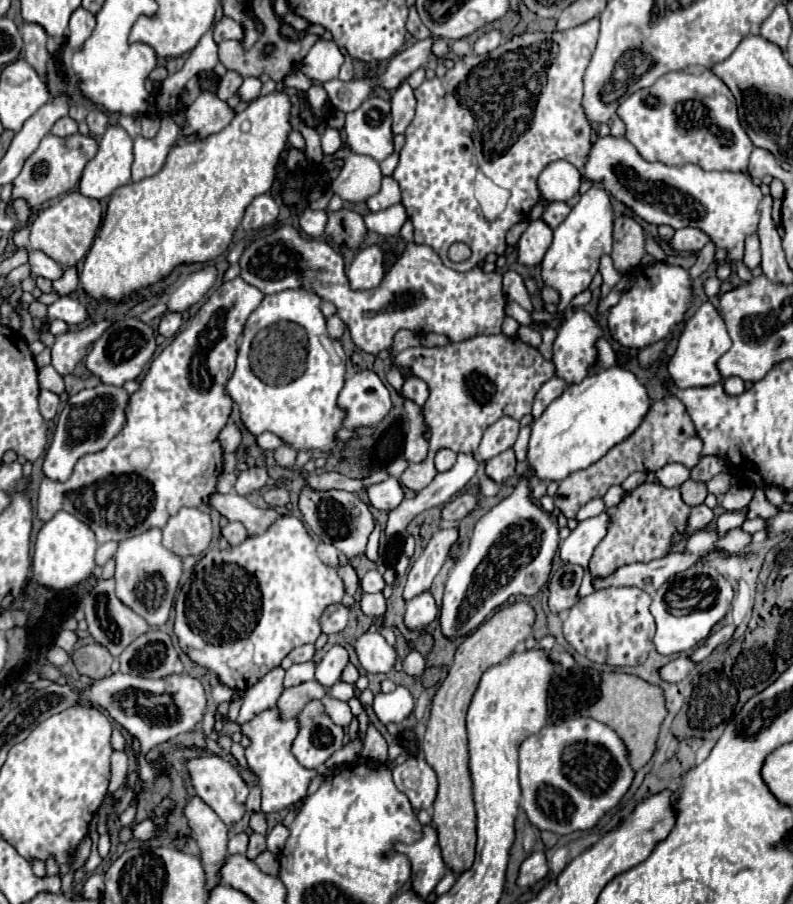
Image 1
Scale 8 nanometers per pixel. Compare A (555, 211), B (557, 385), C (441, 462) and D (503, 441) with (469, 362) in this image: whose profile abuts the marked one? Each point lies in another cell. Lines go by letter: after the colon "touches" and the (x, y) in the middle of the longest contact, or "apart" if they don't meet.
A: apart
B: touches (538, 391)
C: touches (436, 454)
D: touches (492, 424)

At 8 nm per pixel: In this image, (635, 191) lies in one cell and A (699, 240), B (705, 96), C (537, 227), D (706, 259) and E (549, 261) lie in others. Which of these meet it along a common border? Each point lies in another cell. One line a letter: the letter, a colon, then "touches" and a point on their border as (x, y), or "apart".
A: touches (698, 228)
B: touches (679, 165)
C: apart
D: touches (714, 243)
E: touches (602, 188)

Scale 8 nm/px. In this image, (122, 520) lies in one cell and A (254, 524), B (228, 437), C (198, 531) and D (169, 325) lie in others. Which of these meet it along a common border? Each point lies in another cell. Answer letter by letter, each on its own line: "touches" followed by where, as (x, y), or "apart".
A: touches (204, 503)
B: touches (218, 435)
C: touches (181, 508)
D: touches (178, 331)

